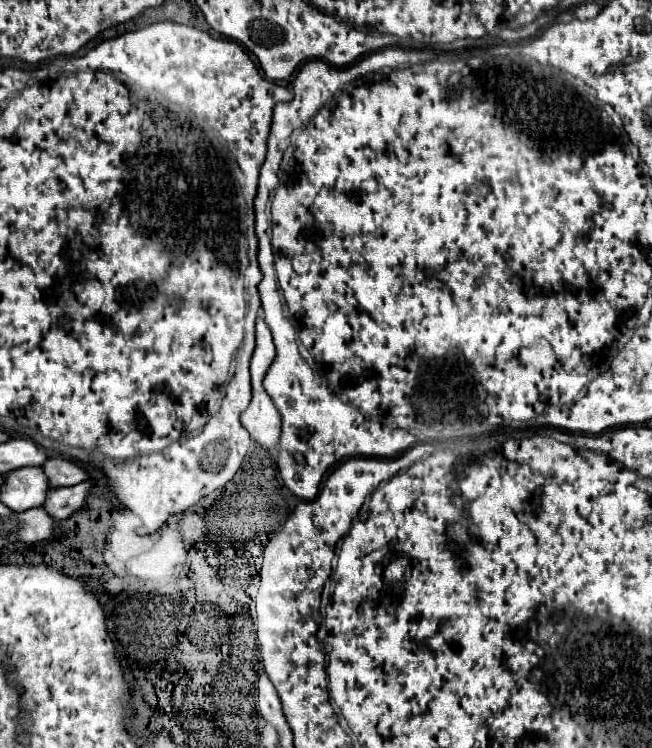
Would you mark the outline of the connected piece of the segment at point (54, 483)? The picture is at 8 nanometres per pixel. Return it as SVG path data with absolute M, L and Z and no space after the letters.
M58 455L46 459L42 463L42 471L44 471L46 479L48 479L50 489L78 485L78 483L88 479L88 475L82 469L82 465L74 465L74 461L66 461L66 459L58 457Z

